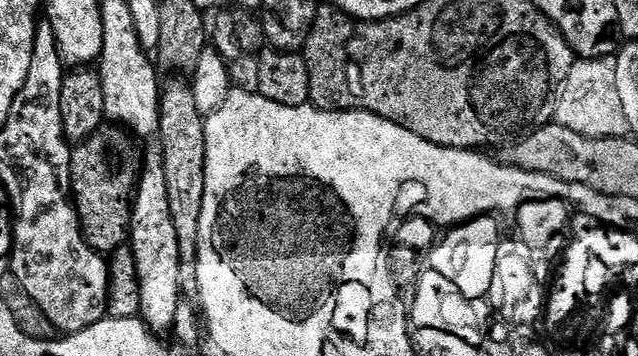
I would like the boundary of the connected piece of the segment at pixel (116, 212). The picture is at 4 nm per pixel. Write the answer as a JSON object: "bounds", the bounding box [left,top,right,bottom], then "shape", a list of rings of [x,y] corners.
{"bounds":[72,124,142,256],"shape":[[[103,124],[72,151],[73,187],[92,186],[92,218],[83,219],[84,238],[92,250],[105,256],[110,256],[130,238],[134,191],[142,169],[142,150],[140,154],[136,145],[137,139],[129,131],[115,124]]]}

